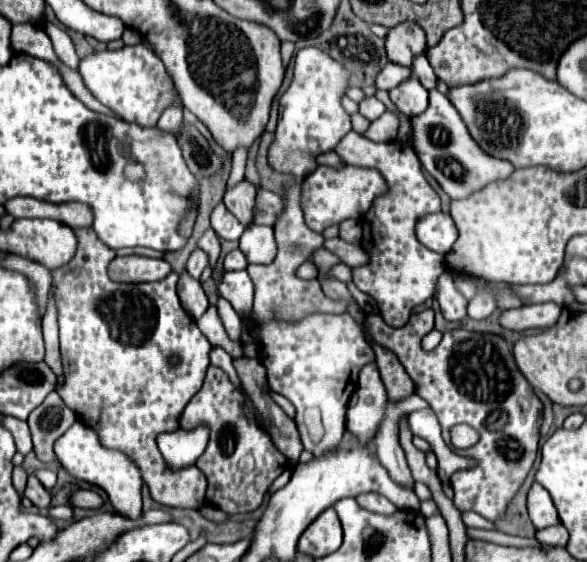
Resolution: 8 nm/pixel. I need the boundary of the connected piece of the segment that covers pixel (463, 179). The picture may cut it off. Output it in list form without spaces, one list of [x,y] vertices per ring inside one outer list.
[[[437,89],[429,91],[429,107],[421,115],[410,118],[410,121],[413,127],[413,149],[419,161],[439,181],[451,199],[465,199],[475,191],[481,191],[485,185],[513,175],[515,167],[509,161],[491,157],[481,147],[477,147],[477,141],[469,137],[469,129],[461,121],[461,115],[453,103]]]

